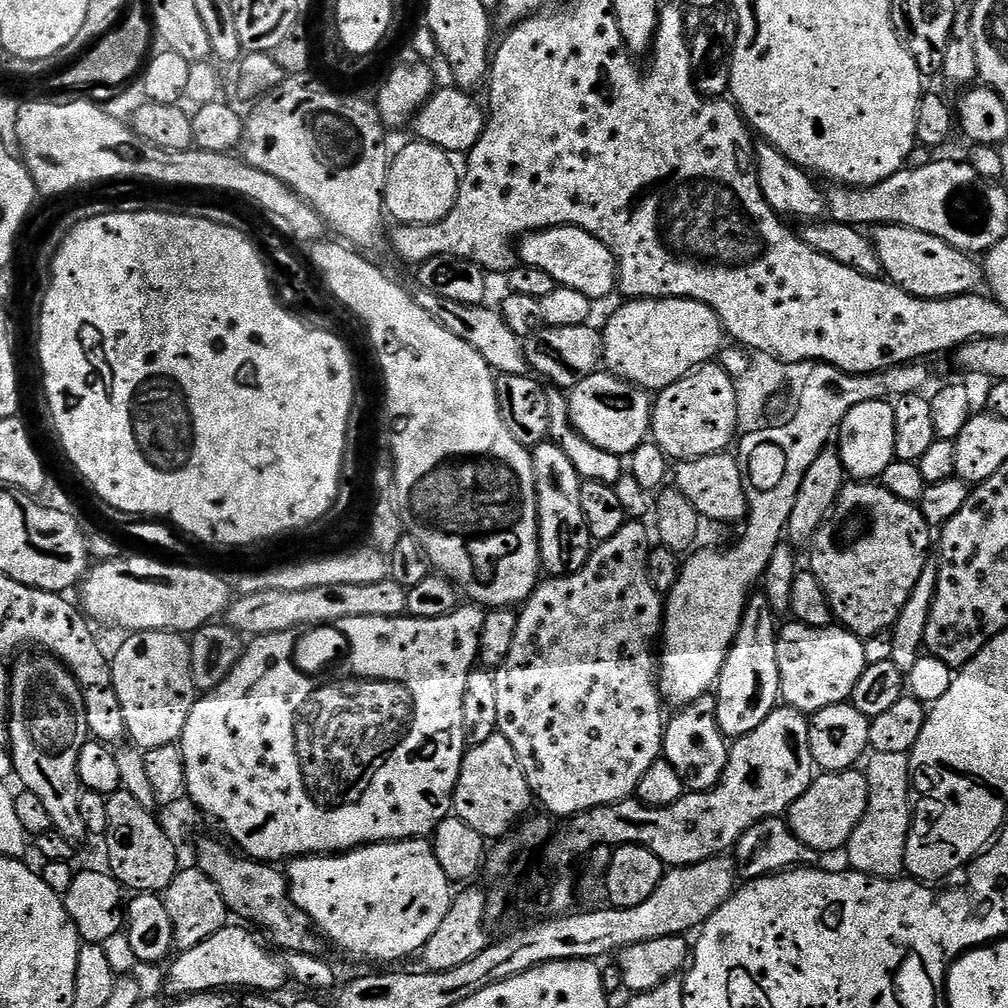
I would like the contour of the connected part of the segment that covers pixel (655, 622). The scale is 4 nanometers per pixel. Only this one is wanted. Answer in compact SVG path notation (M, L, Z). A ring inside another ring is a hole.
M632 518L622 526L622 530L618 530L618 534L614 534L614 538L606 538L593 547L582 570L569 576L541 579L519 609L518 630L514 630L514 646L510 646L510 654L506 654L506 658L495 669L498 682L499 735L504 736L510 746L514 746L514 754L518 754L518 762L526 774L526 782L538 804L546 811L560 816L559 818L577 816L579 812L589 812L598 806L629 799L635 793L638 782L642 782L642 774L646 774L646 770L650 770L650 766L661 759L664 751L666 705L658 683L658 641L664 627L665 601L648 577L648 559L653 547L654 536L649 525L647 528L644 522Z

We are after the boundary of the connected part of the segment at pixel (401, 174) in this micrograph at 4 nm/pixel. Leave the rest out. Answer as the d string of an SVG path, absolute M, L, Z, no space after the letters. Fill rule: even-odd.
M411 142L400 153L391 157L388 181L384 191L387 215L400 224L433 224L450 214L458 198L461 173L452 165L453 157L438 146Z

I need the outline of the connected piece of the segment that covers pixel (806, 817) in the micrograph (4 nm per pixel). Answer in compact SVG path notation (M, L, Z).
M863 771L824 772L813 779L812 784L798 798L786 813L786 822L792 832L806 846L816 852L827 854L847 849L848 840L854 834L858 822L862 822L862 814L866 814L868 805L868 778Z

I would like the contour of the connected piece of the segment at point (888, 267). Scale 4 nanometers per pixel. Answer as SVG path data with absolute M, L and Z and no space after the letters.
M901 224L877 227L874 243L879 252L882 272L891 283L897 284L911 296L923 300L941 300L951 296L967 296L982 284L982 268L971 255L922 230L903 228Z

